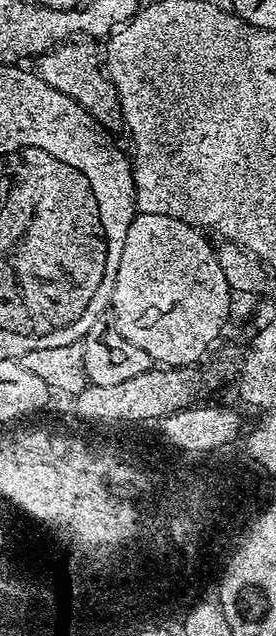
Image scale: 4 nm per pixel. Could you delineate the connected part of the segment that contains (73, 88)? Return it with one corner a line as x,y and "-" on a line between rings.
74,38
69,42
55,44
43,56
37,57
36,64
38,64
38,68
36,67
36,75
43,83
74,100
87,114
93,116
99,125
105,126
105,124
110,124
113,120
116,120
119,115
118,95
115,94
114,85
110,83
110,77
107,76
103,61
100,59
99,45
97,48
94,44
97,43
86,38

